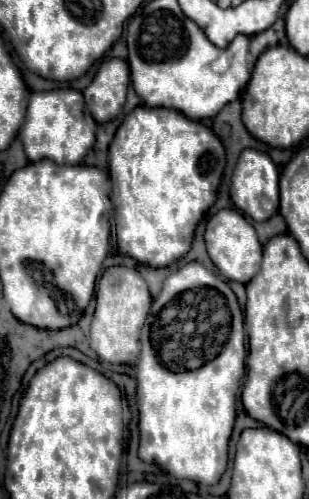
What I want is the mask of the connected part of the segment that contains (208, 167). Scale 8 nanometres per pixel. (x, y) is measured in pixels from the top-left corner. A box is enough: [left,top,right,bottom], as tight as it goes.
[109,106,225,268]

